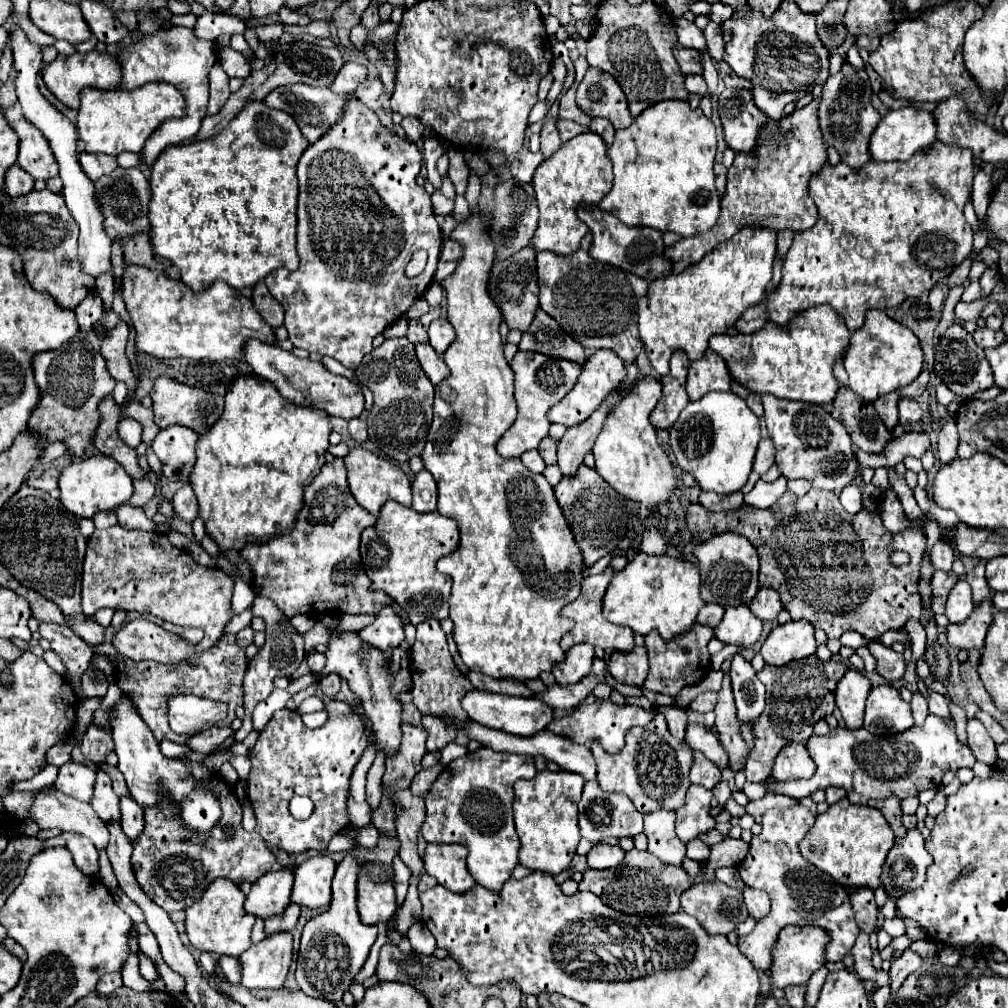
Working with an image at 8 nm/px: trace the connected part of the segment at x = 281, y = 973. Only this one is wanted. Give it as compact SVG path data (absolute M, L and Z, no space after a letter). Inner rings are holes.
M270 934L242 956L242 986L282 988L292 960L292 934Z

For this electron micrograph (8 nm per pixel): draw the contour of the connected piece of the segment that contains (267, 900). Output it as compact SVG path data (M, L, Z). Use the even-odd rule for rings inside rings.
M292 868L270 870L252 884L250 894L246 896L244 910L260 918L280 914L290 904L292 884L294 884Z

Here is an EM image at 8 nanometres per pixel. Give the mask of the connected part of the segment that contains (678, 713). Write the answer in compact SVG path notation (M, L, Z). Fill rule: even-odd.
M670 704L670 706L662 706L664 710L664 716L668 718L668 730L678 738L678 740L684 740L684 732L686 732L686 726L688 726L688 710L686 708L680 708L676 704Z

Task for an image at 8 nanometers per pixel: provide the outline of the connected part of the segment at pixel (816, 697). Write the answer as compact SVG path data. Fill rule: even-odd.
M816 654L800 660L800 662L790 662L788 666L764 666L764 670L758 672L758 678L764 682L766 686L766 708L760 714L760 718L754 722L754 730L756 730L756 746L750 752L748 760L746 760L746 778L748 782L764 782L766 778L770 778L770 770L774 764L774 758L778 754L778 750L782 750L788 742L806 742L812 736L812 728L818 720L826 718L828 714L832 714L834 710L834 698L836 698L836 684L840 682L840 678L848 672L848 664L840 662L840 660L828 660L822 662Z

